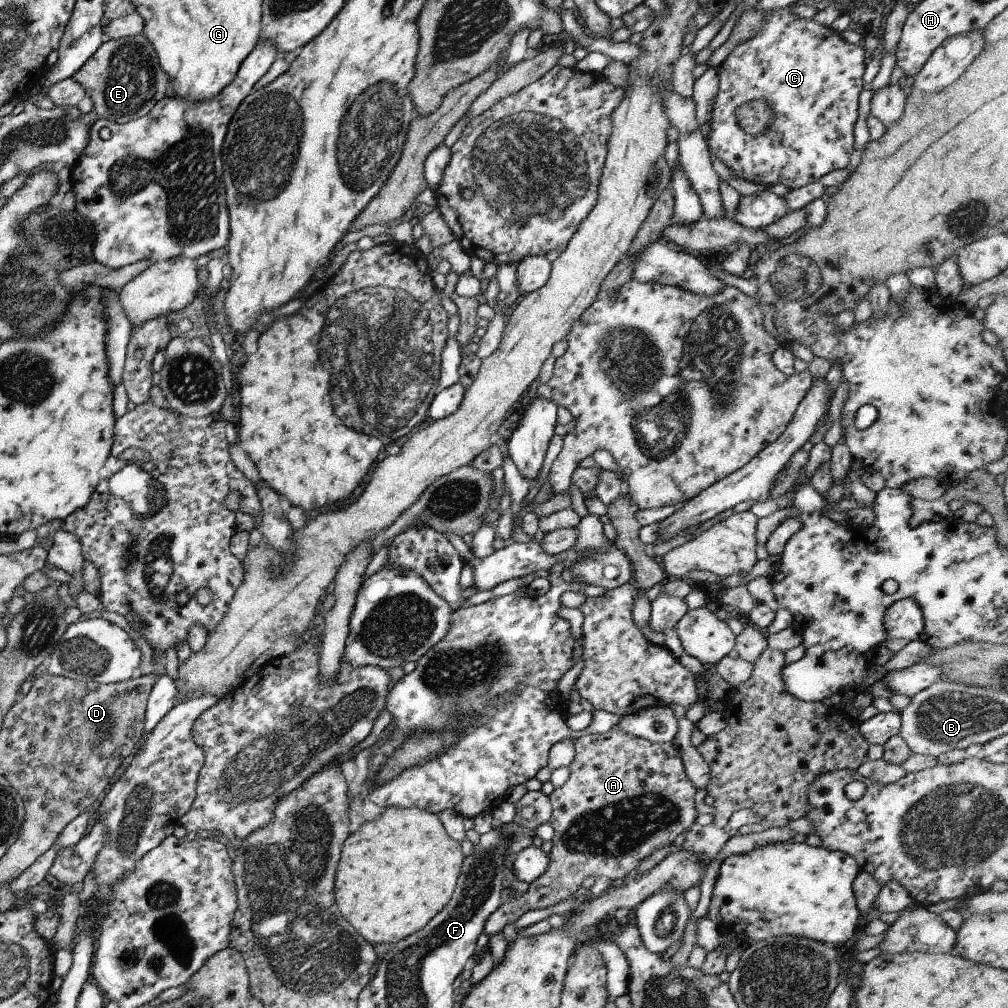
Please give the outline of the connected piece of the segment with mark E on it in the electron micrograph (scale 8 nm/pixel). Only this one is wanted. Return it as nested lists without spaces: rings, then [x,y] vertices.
[[[142,32],[117,40],[103,39],[99,48],[75,71],[72,77],[81,85],[83,93],[89,96],[92,110],[96,115],[116,123],[124,123],[146,115],[160,98],[168,95],[170,84],[170,80],[158,63],[154,48]]]

